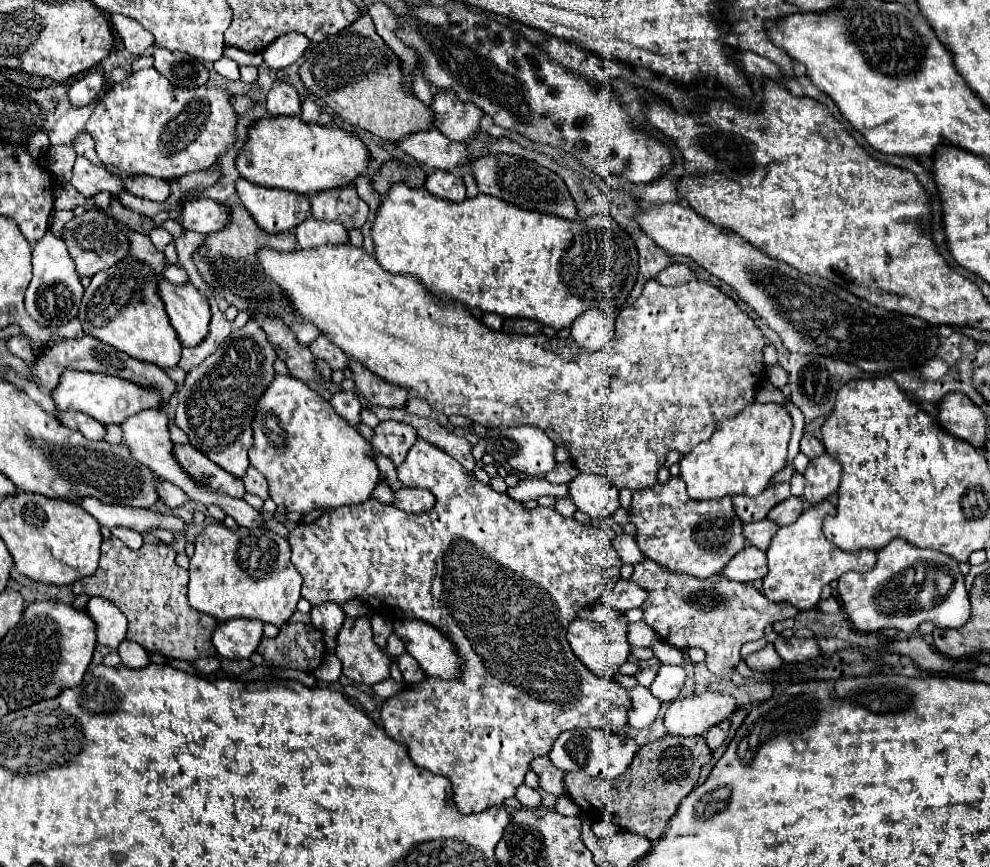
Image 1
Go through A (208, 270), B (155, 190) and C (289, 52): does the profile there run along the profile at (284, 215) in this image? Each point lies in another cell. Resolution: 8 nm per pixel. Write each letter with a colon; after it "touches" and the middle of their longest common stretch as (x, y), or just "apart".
A: touches (258, 224)
B: apart
C: apart

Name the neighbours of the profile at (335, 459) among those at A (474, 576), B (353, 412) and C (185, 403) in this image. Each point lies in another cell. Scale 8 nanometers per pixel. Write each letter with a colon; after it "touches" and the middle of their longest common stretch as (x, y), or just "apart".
A: touches (347, 504)
B: touches (340, 415)
C: touches (254, 415)

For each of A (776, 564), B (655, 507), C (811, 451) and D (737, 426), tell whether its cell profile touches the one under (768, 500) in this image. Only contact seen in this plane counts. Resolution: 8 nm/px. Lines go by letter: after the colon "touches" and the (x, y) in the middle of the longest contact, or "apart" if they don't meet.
A: apart
B: touches (736, 511)
C: apart
D: touches (751, 496)

